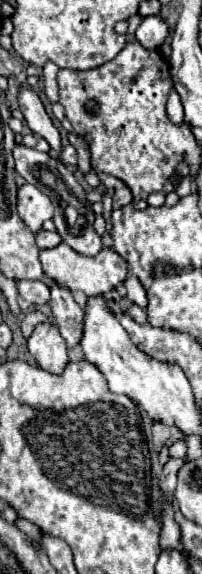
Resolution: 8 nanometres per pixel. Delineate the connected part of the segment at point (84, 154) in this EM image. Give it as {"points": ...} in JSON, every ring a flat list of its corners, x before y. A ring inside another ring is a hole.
{"points":[[75,133,68,134,69,143,75,147,78,154,78,169,83,173,87,173,90,170,90,152,87,143,80,136]]}

